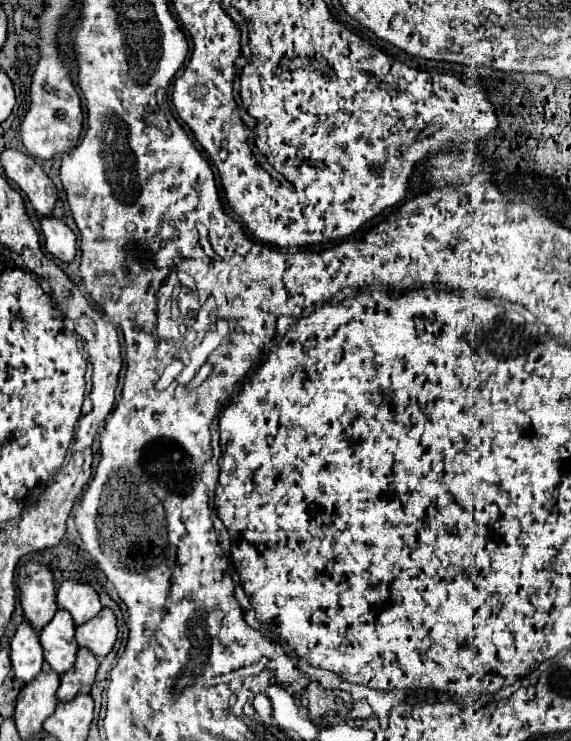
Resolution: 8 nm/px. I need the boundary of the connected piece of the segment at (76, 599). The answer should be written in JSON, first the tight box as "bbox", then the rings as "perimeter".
{"bbox":[56,581,102,627],"perimeter":[[[64,581],[60,585],[56,603],[72,615],[76,627],[94,619],[102,609],[96,591],[90,585],[76,583],[76,581]]]}

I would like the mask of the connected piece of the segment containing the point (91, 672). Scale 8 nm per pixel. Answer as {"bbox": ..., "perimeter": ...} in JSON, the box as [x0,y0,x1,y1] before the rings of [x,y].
{"bbox":[56,649,98,701],"perimeter":[[[78,649],[74,669],[60,675],[60,687],[56,691],[56,699],[72,701],[76,693],[80,693],[80,689],[84,687],[90,689],[94,683],[96,671],[98,671],[98,659],[88,649]]]}

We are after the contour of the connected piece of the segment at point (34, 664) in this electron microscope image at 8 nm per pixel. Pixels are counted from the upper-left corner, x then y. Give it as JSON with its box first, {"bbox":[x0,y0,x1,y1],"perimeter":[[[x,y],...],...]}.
{"bbox":[10,621,44,685],"perimeter":[[[26,621],[18,627],[16,635],[10,641],[10,661],[12,661],[14,677],[22,685],[32,681],[42,669],[44,657],[42,657],[38,633]]]}

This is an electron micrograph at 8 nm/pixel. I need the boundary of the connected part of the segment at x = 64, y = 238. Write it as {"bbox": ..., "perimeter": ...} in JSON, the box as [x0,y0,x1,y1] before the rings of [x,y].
{"bbox":[40,215,76,261],"perimeter":[[[48,215],[40,219],[42,233],[46,237],[46,249],[60,261],[72,261],[76,255],[76,237],[72,229],[58,217]]]}

